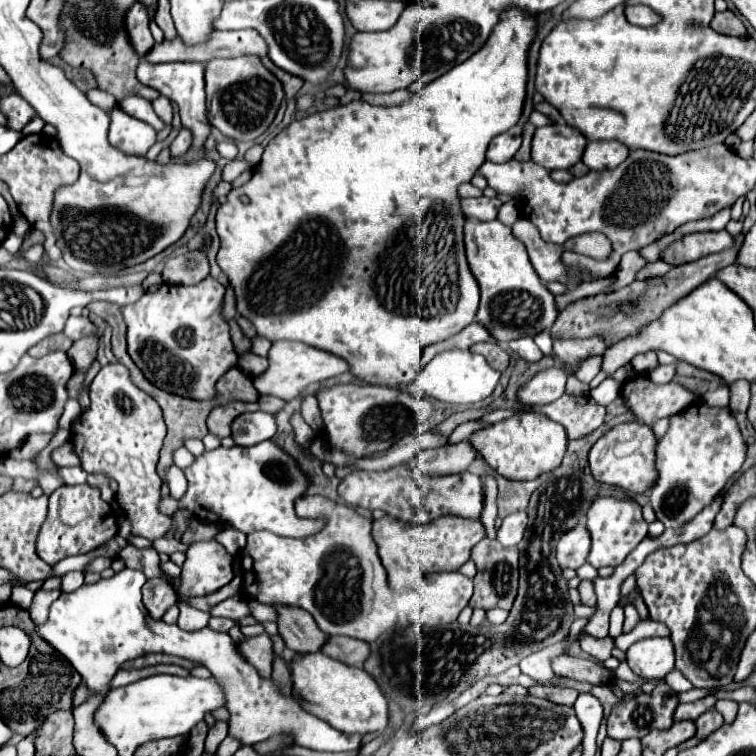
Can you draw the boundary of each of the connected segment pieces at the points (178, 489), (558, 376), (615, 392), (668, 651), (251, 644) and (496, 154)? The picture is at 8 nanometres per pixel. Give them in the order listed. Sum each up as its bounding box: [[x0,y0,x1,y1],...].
[[167,465,187,499],[519,367,567,405],[591,377,623,405],[627,637,675,679],[239,633,273,677],[487,125,521,163]]

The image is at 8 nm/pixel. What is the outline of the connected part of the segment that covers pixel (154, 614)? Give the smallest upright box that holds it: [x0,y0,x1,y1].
[143,579,177,619]

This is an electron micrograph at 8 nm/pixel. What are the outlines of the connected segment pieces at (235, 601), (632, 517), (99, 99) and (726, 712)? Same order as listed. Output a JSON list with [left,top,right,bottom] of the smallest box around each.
[[211,595,251,621],[587,497,647,569],[85,89,115,113],[715,699,737,723]]

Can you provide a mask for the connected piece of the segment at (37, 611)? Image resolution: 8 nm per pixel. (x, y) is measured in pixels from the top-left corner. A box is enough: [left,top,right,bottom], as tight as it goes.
[29,589,61,625]

